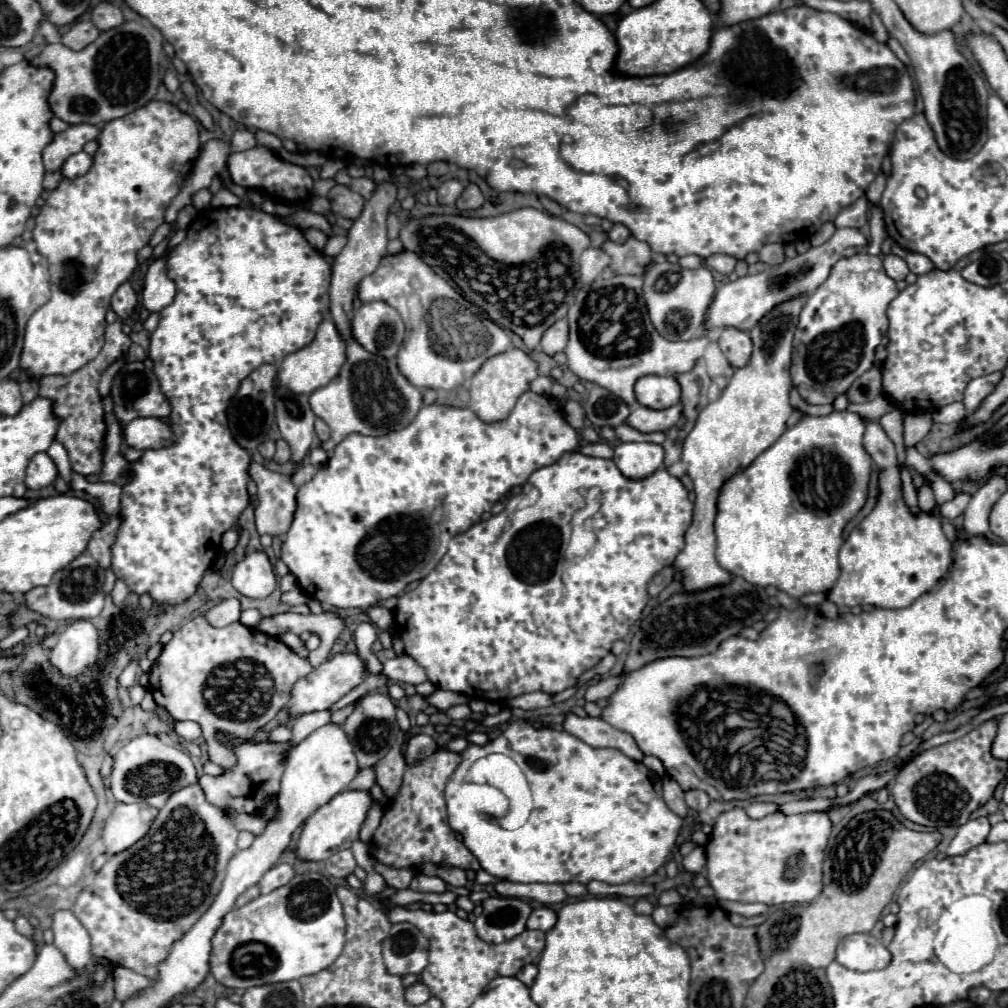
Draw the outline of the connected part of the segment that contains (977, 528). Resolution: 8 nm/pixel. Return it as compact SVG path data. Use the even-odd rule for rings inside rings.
M992 475L972 497L964 511L964 531L968 535L984 535L988 533L988 513L994 503L1006 491L1006 481L998 475Z

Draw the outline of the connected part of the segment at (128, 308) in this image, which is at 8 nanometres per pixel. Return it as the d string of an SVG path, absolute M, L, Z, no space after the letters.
M128 281L122 283L122 285L116 289L116 293L112 295L112 309L116 311L116 315L118 315L122 321L134 311L136 303L138 303L138 297L136 297L136 293L134 293L134 289L132 289L132 285L130 285Z

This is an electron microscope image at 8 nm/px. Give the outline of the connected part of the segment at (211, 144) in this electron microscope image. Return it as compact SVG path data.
M212 139L204 145L204 149L198 155L198 161L194 163L194 169L192 169L190 177L186 179L186 183L180 191L180 195L176 195L176 199L166 209L166 223L176 221L178 211L192 203L192 193L196 193L198 189L210 187L212 177L220 173L220 169L224 167L228 155L230 155L230 143Z

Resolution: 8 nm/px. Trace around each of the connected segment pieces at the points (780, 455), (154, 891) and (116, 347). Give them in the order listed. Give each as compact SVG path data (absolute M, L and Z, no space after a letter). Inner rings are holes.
M834 411L826 417L804 417L768 447L748 469L730 477L718 499L716 561L722 569L752 585L774 585L790 597L830 591L840 575L838 551L844 525L864 507L872 473L872 459L862 447L864 421L858 413Z
M190 785L172 793L168 803L156 815L146 837L130 849L112 855L96 873L94 883L78 895L72 907L72 913L90 933L92 955L156 979L156 967L166 959L170 945L202 917L218 895L228 859L238 851L236 837L238 829L232 825L226 811L208 803L200 785Z
M114 321L106 327L106 343L96 359L74 371L72 375L48 375L40 379L40 395L54 401L56 415L62 419L60 429L56 433L56 441L60 441L68 455L72 469L80 475L100 473L102 469L102 441L106 435L106 423L104 423L104 407L98 393L98 379L110 367L114 361L122 359L128 353L130 337L122 333L122 323Z

